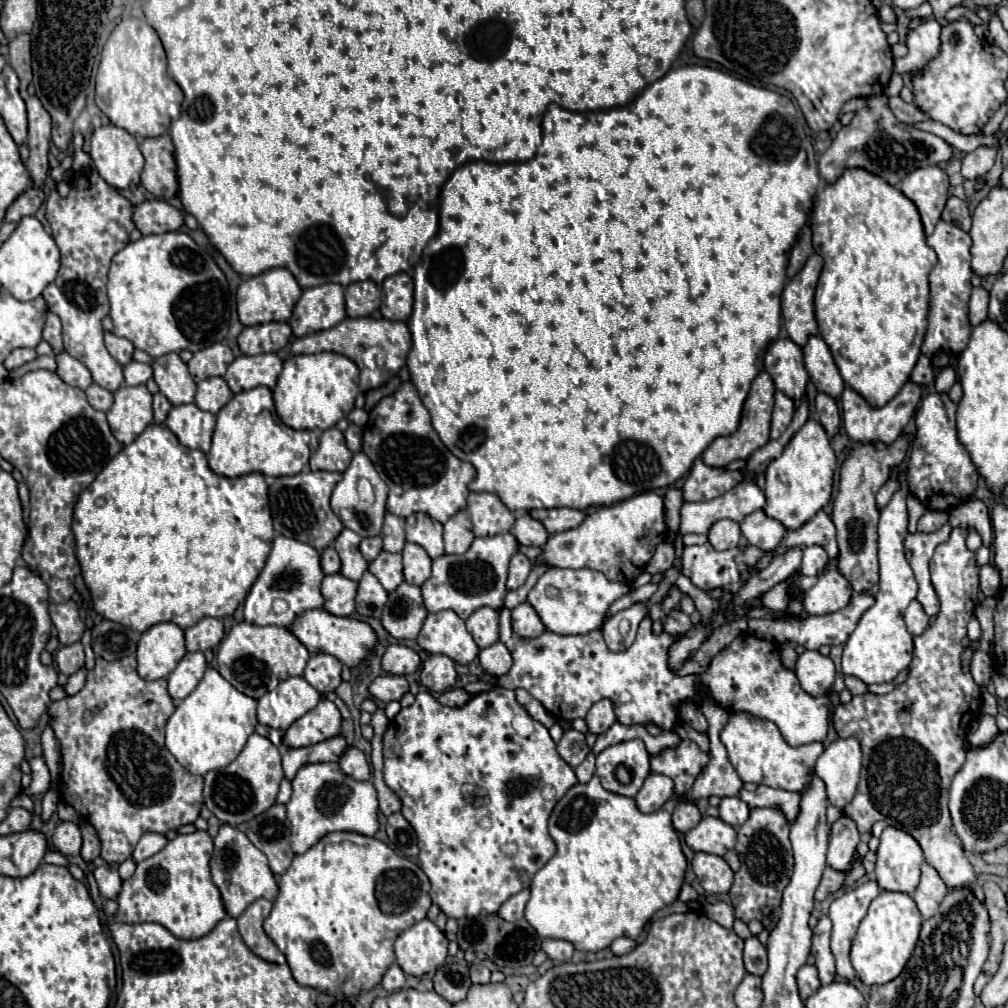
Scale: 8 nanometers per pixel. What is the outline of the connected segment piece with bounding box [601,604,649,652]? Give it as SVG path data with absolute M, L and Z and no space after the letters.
M633 604L631 608L621 610L615 616L611 616L601 628L605 642L607 642L607 648L613 652L621 652L621 650L629 648L635 640L637 626L647 612L649 610L645 604Z

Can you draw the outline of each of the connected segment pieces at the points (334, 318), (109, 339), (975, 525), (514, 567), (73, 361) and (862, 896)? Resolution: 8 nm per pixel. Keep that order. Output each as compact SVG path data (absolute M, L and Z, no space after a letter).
M321 284L305 288L299 302L293 308L289 326L297 338L333 328L345 318L345 298L343 286Z
M105 332L105 348L109 350L109 354L119 362L119 364L127 364L131 362L131 354L133 354L133 344L127 338L121 338L113 332Z
M977 498L965 500L965 502L961 502L961 506L955 506L949 512L949 524L977 530L983 538L983 546L991 546L991 542L993 542L993 528L991 528L991 520L989 520L989 510Z
M517 552L517 554L511 558L511 562L509 562L507 590L517 590L519 586L523 586L525 580L527 580L527 576L529 576L529 572L531 572L531 568L533 568L533 562L531 562L525 554Z
M67 352L55 354L55 362L57 362L55 372L65 384L81 388L81 390L85 390L87 386L93 384L93 378L91 378L89 370L77 358L73 358L71 354L67 354Z
M863 880L855 888L847 890L843 896L835 898L829 908L829 918L833 922L831 932L831 952L837 962L837 974L841 978L853 980L857 976L849 960L849 948L859 928L859 922L865 918L867 908L873 898L877 898L879 886L875 880Z

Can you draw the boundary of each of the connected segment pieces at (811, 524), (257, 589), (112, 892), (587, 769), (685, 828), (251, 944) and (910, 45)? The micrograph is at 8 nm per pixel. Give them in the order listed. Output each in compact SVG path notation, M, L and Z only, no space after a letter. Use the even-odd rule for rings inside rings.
M819 510L809 522L805 522L801 528L797 530L787 530L785 540L771 552L765 552L759 562L751 568L751 572L759 572L763 568L767 568L771 564L771 560L779 554L785 554L793 548L807 548L807 546L823 546L829 554L829 558L833 560L837 556L837 540L835 540L835 526L831 522L831 518Z
M277 536L273 540L273 550L267 558L265 568L261 570L259 578L251 586L247 598L245 598L245 622L247 624L257 624L257 626L291 626L291 622L309 608L321 608L323 606L323 596L319 592L321 580L323 580L323 570L321 570L321 558L319 552L295 538L285 538ZM275 600L285 600L287 610L285 612L275 612L273 602Z
M101 864L95 868L93 874L95 874L97 886L101 890L101 896L107 900L115 900L117 894L121 892L121 884L123 884L117 868L111 864Z
M590 752L585 760L575 768L575 774L579 783L587 783L595 774L595 761L596 756Z
M681 802L673 812L673 826L679 832L689 832L701 820L701 812L693 802Z
M265 898L255 900L251 906L247 906L247 910L237 918L237 926L239 926L239 934L243 938L243 942L247 944L247 948L257 954L259 958L267 960L267 962L277 962L277 964L285 964L285 956L281 954L281 950L271 942L271 938L265 934L263 930L263 922L271 912L271 902Z
M929 18L921 22L917 28L909 30L905 36L905 44L909 52L899 62L895 62L895 72L903 74L903 72L921 70L933 56L937 56L939 32L941 32L941 24L935 18Z

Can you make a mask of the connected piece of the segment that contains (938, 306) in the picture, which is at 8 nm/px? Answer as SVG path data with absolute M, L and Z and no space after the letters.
M939 220L935 232L927 236L927 244L937 252L939 262L929 274L931 300L929 300L929 326L921 346L925 356L933 356L937 350L949 350L951 354L959 354L969 344L971 324L969 324L969 296L971 296L971 236L969 232L953 226L953 222Z

